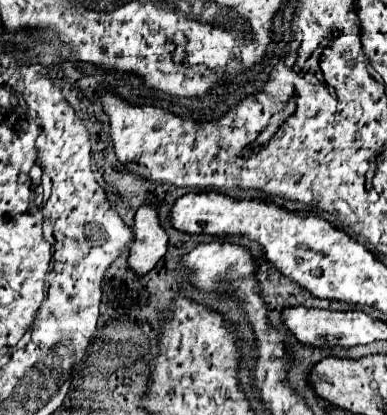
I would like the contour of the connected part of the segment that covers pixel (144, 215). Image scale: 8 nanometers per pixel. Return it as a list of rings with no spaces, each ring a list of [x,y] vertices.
[[[146,203],[138,207],[134,217],[134,241],[130,247],[128,267],[138,275],[148,273],[168,247],[168,235],[160,225],[158,211],[158,203]]]

